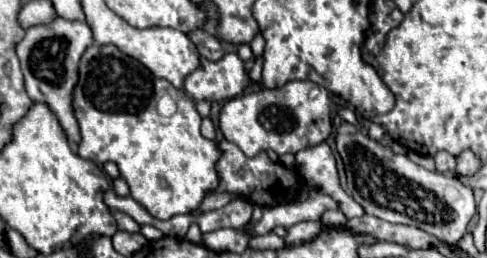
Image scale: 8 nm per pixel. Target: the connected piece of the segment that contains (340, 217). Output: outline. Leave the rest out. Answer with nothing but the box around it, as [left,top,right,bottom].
[322,209,346,229]

